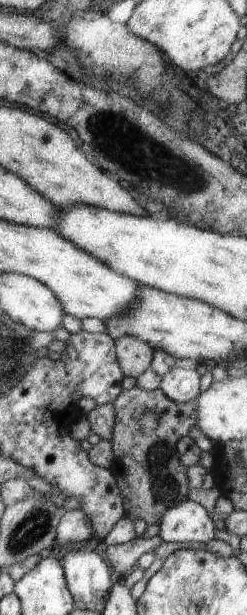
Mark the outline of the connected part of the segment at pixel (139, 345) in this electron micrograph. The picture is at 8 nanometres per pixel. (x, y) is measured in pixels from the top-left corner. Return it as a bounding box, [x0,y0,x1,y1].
[115,336,154,378]

